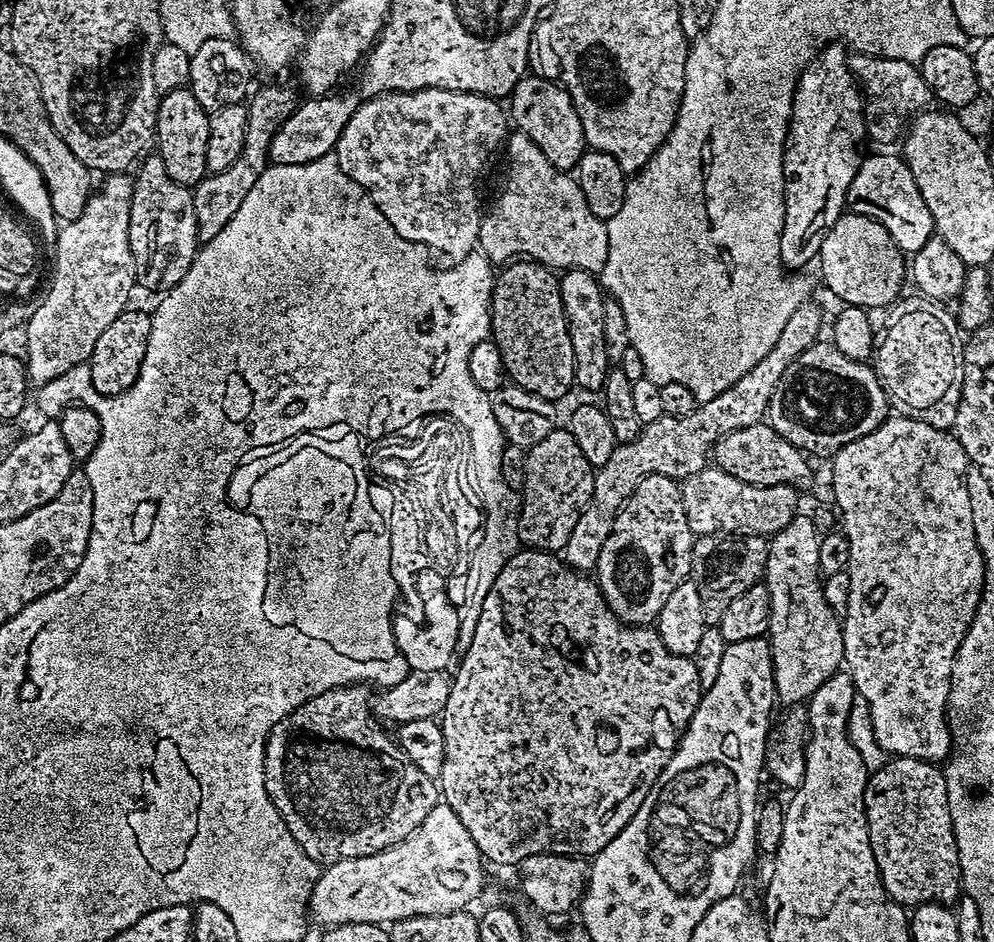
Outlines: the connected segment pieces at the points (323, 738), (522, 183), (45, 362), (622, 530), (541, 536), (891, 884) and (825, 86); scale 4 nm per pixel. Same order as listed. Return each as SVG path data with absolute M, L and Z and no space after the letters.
M349 684L347 687L332 688L310 698L305 704L298 706L298 710L294 710L286 718L282 718L282 722L278 722L278 726L274 726L274 730L269 734L264 747L266 794L270 794L278 814L282 814L290 834L294 834L294 838L302 846L304 853L321 866L337 864L350 858L362 858L370 854L378 854L392 844L402 842L411 832L420 827L420 823L426 818L426 814L430 814L430 810L434 810L434 806L438 803L437 781L431 780L426 774L422 774L422 770L418 770L418 766L414 766L414 762L410 762L410 758L406 758L406 754L401 750L399 743L393 737L392 740L388 737L387 730L389 731L389 729L372 714L370 692L368 696L367 691L369 692L369 689L365 685Z
M516 130L507 137L508 148L508 185L500 192L500 197L492 204L492 209L485 211L480 217L479 251L493 265L504 266L517 258L527 258L537 264L543 264L553 270L577 268L593 274L605 271L608 263L608 226L590 214L590 206L586 206L586 198L582 198L582 190L576 185L575 175L563 168L556 168L526 134Z
M108 174L103 180L104 185L91 193L78 218L67 221L54 241L56 269L52 272L52 289L43 293L44 304L26 325L26 363L28 379L33 385L48 383L72 367L87 364L94 354L94 342L129 307L132 288L137 287L130 250L134 180L128 174Z
M658 475L642 478L632 497L614 522L613 532L606 538L594 569L594 579L600 586L604 601L610 606L617 621L629 626L652 626L659 621L666 598L678 590L683 580L689 579L692 570L692 541L690 526L686 522L686 510L681 499L682 488L670 477Z
M567 427L553 430L526 452L524 505L520 508L520 540L525 549L559 553L567 545L575 523L591 500L596 473L586 462Z
M909 756L889 759L882 769L869 775L864 809L870 846L889 900L901 906L915 906L952 902L948 900L955 901L961 895L960 859L950 818L946 778L935 763Z
M828 44L802 70L792 99L792 119L788 121L788 137L784 143L784 229L780 239L780 261L785 269L800 270L820 254L820 239L846 211L847 190L860 168L860 143L866 140L864 103L860 84L849 68L845 45Z

